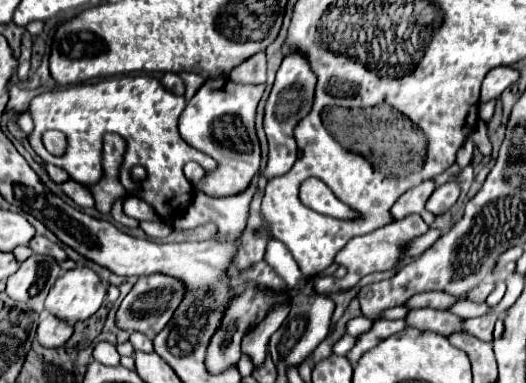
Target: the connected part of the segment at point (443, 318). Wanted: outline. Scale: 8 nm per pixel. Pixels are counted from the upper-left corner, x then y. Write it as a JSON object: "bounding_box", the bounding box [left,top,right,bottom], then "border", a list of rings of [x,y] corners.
{"bounding_box":[405,309,463,337],"border":[[[413,309],[405,321],[409,327],[421,329],[421,331],[433,331],[433,333],[439,333],[445,337],[449,337],[451,333],[463,331],[463,319],[449,313],[449,311]]]}

